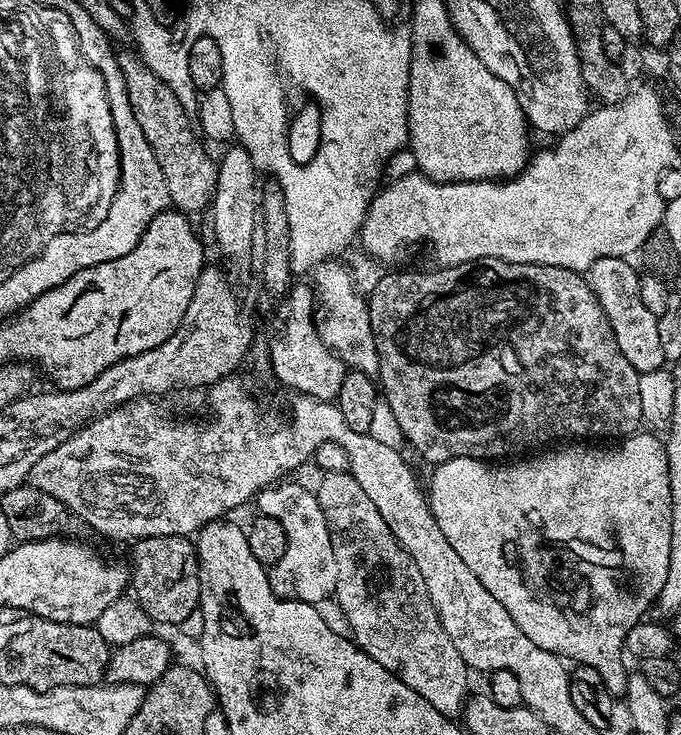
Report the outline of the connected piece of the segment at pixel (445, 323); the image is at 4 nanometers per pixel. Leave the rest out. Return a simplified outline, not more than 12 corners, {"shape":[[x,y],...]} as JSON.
{"shape":[[392,272],[382,396],[435,466],[616,442],[638,378],[581,273]]}

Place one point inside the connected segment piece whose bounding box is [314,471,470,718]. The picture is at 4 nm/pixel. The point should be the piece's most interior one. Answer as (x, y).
(381, 594)

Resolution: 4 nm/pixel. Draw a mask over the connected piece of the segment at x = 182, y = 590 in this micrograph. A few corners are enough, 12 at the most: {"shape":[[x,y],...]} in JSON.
{"shape":[[187,536],[135,541],[130,588],[149,620],[180,624],[200,606]]}

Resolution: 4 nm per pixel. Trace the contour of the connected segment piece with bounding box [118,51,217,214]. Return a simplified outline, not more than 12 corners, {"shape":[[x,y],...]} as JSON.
{"shape":[[119,53],[138,126],[171,207],[205,211],[217,161],[154,70]]}

